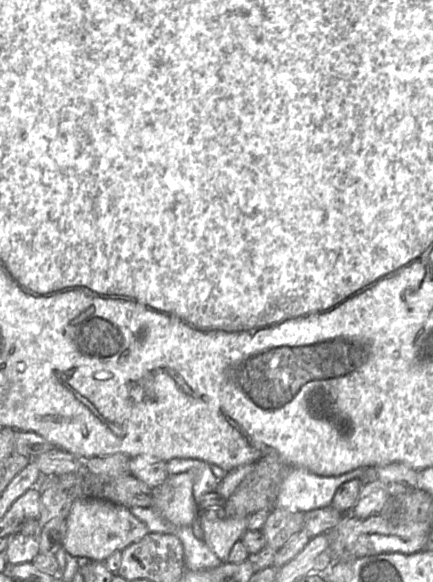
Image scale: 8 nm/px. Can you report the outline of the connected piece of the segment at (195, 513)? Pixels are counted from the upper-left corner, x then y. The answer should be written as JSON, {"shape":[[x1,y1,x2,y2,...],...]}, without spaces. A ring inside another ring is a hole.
{"shape":[[188,473,170,474,165,481,152,489,153,505,163,518,177,526,191,526,199,517,199,508,193,495,193,481]]}

